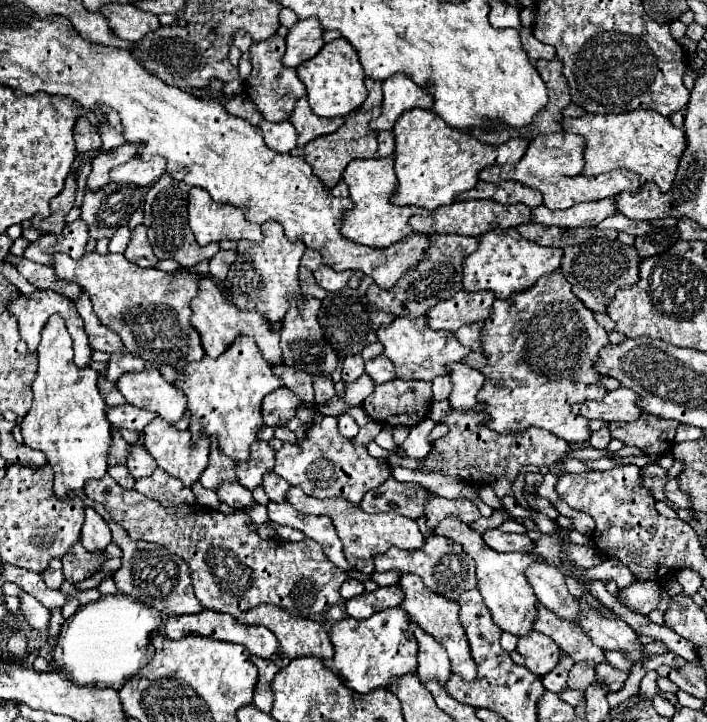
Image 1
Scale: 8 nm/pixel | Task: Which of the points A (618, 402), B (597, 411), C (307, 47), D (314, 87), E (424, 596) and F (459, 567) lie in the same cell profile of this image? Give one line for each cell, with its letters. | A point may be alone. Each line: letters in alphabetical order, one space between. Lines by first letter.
A B
C
D
E
F

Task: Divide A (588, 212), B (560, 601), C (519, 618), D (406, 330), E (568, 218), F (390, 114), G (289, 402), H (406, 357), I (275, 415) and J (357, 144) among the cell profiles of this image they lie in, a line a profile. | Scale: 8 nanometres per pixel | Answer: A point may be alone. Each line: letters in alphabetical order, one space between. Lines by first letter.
A E
B
C
D H
F
G I
J

